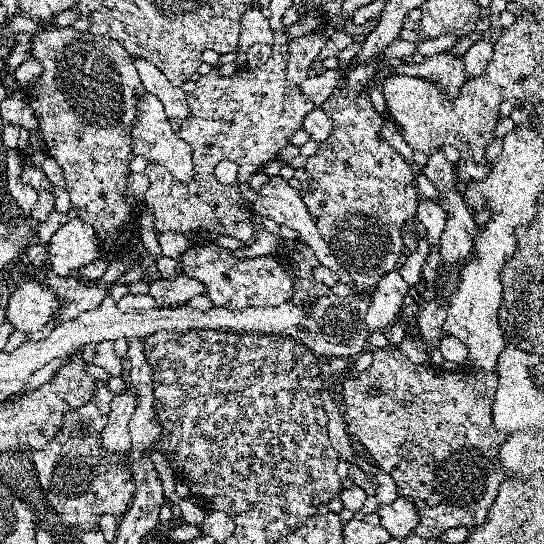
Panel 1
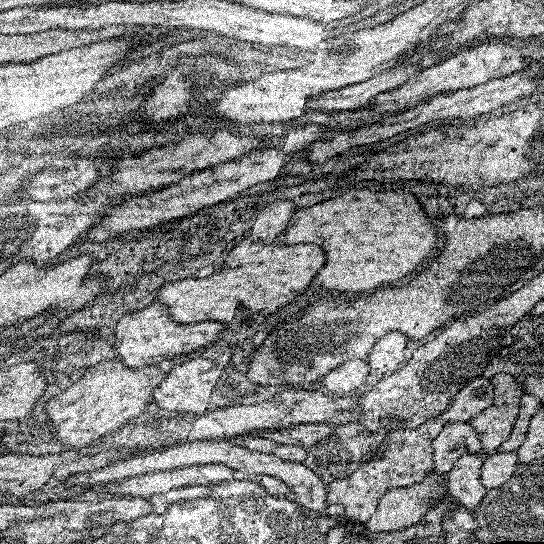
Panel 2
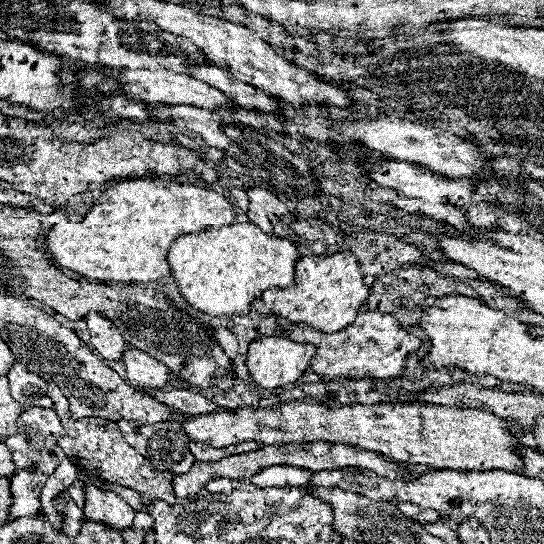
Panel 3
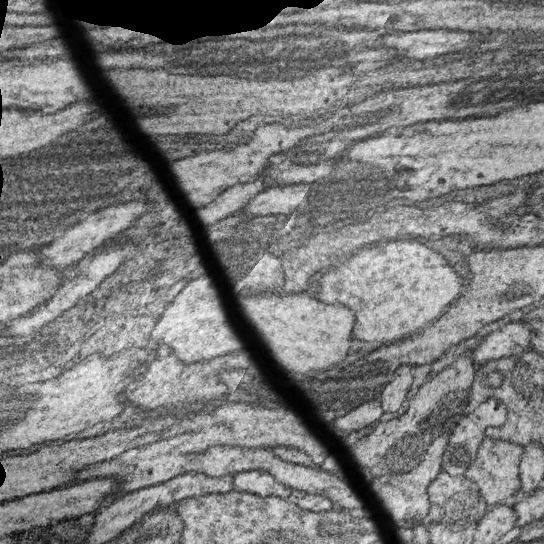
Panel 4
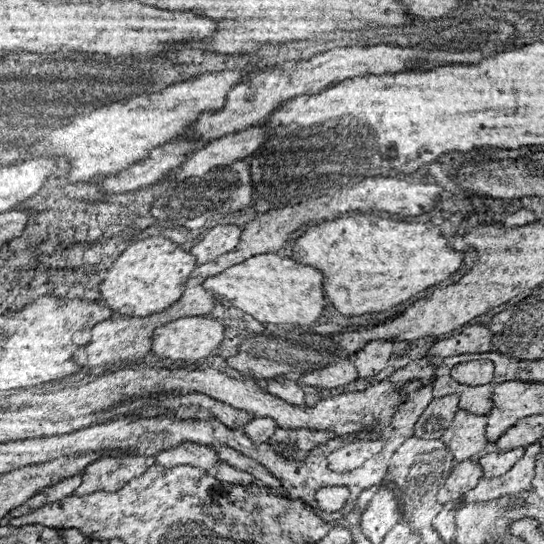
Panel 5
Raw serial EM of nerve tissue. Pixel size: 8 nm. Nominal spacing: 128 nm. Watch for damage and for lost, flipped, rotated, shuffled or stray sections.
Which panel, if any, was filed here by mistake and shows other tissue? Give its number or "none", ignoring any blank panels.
1

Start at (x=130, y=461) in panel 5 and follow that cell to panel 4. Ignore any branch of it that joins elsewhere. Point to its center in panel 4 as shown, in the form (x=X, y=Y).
(x=185, y=486)

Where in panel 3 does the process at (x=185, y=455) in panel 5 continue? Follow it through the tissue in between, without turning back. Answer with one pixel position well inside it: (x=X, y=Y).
(x=285, y=477)

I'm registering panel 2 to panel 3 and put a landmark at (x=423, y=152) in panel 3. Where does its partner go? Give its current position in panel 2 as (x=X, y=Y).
(x=97, y=196)

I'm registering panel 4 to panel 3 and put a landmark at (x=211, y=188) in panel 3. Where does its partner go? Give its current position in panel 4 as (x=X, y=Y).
(x=320, y=262)

